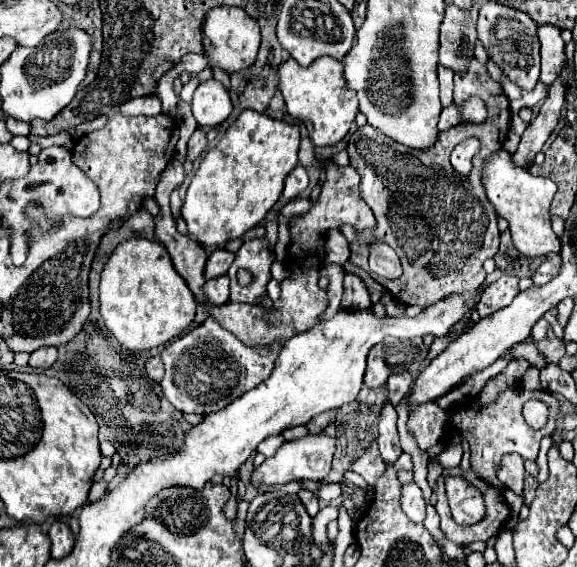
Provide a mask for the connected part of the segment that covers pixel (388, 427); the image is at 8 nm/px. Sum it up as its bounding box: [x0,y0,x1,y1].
[379,399,403,463]

